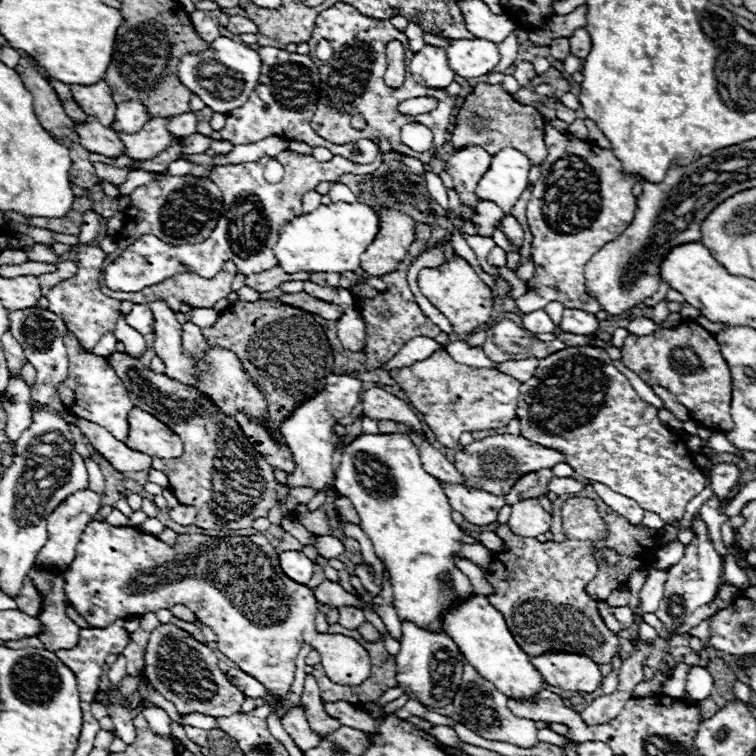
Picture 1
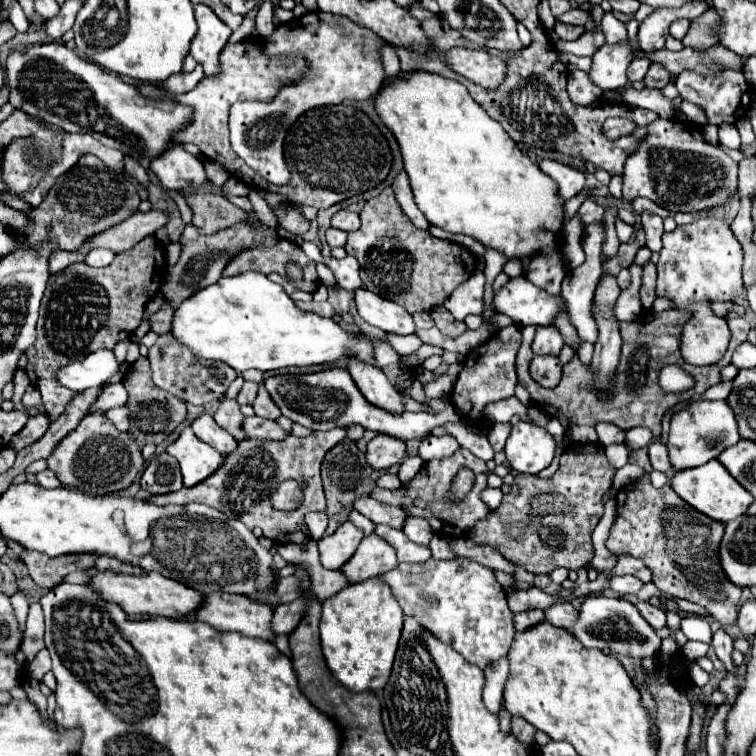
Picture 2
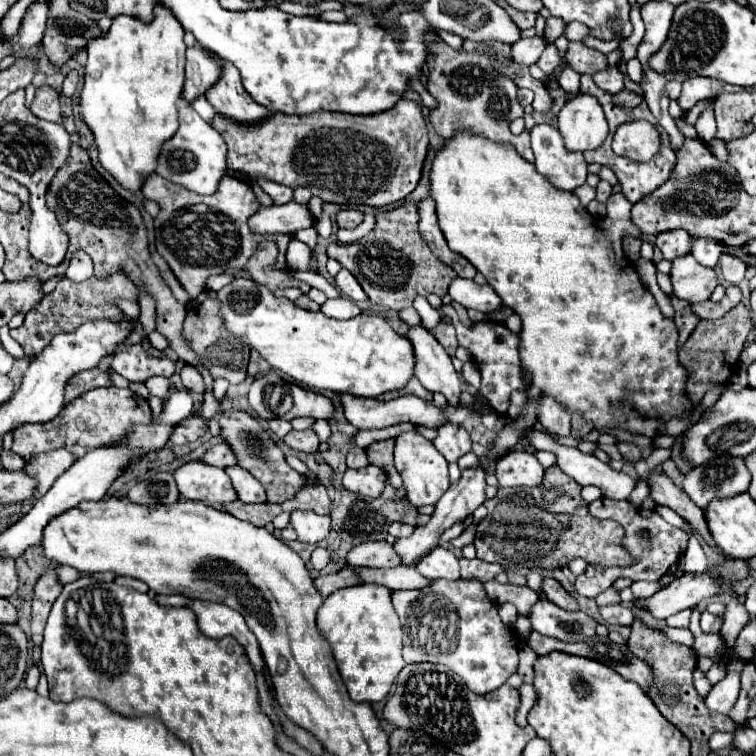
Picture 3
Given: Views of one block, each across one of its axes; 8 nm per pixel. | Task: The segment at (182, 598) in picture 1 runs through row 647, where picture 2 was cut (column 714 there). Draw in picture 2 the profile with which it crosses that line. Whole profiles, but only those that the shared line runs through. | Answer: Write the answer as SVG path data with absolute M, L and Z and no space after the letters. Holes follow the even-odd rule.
M696 218L690 224L678 226L672 232L664 232L662 250L658 260L656 294L674 302L678 310L690 312L690 318L682 331L682 356L688 364L704 366L718 362L728 346L731 333L727 321L720 321L710 302L732 300L742 294L742 248L736 236L722 220Z

